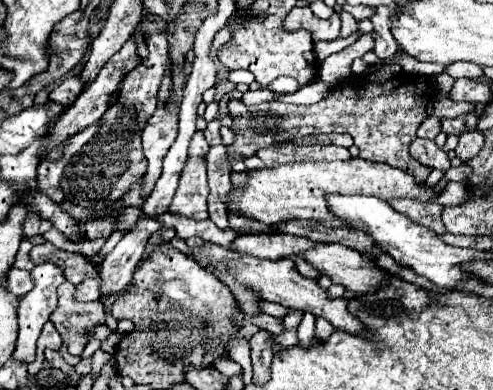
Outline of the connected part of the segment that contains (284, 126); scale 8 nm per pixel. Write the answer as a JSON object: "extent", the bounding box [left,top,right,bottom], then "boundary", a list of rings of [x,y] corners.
{"extent":[225,74,435,182],"boundary":[[[353,74],[347,80],[341,80],[325,98],[311,106],[295,106],[279,100],[263,102],[257,106],[245,106],[239,100],[229,100],[229,112],[233,118],[231,130],[235,134],[235,142],[227,146],[225,166],[231,166],[235,160],[245,160],[255,156],[257,150],[267,146],[279,146],[283,142],[295,142],[303,136],[311,134],[349,134],[359,148],[359,156],[369,162],[389,164],[393,168],[405,170],[415,176],[417,182],[425,182],[431,174],[429,166],[419,164],[409,154],[409,144],[417,138],[419,124],[427,118],[427,102],[435,96],[433,84],[427,84],[425,76],[397,76],[387,82],[367,82],[365,76]]]}

